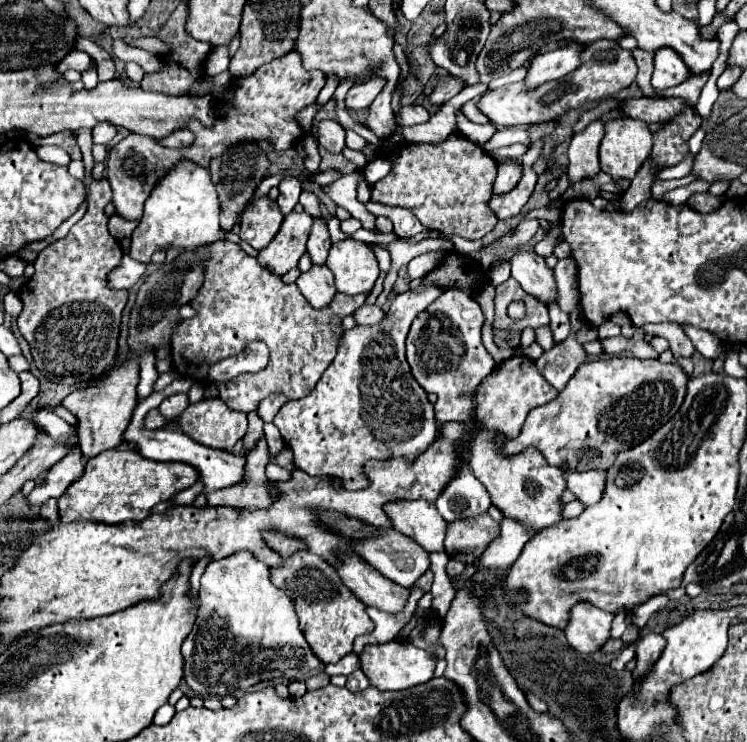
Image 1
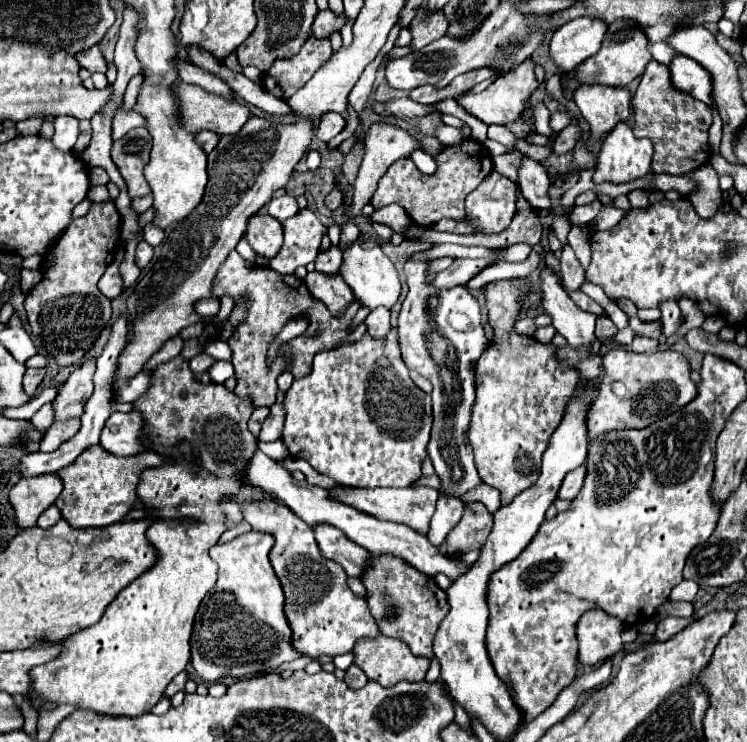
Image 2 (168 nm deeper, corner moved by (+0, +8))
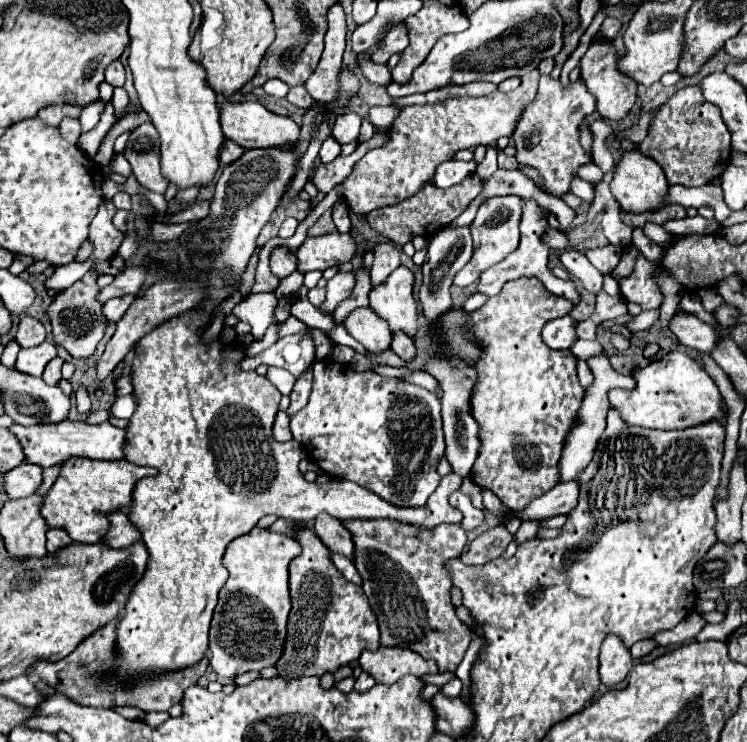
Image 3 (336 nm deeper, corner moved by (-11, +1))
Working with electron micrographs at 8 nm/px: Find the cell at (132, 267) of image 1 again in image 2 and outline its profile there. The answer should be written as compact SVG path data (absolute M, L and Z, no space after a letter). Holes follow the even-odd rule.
M116 257L110 265L108 265L108 269L106 269L106 273L102 275L102 279L98 281L98 289L108 297L108 299L116 299L120 293L122 293L122 289L124 289L124 279L122 279L122 275L120 275L120 263L122 263L122 257Z

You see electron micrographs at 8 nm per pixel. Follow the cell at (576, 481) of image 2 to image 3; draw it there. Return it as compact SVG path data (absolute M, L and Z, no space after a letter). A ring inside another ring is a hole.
M577 480L559 482L541 498L531 500L529 506L525 506L523 510L513 512L513 516L519 518L521 522L527 522L527 520L545 520L559 514L567 514L577 506L577 494L579 494Z

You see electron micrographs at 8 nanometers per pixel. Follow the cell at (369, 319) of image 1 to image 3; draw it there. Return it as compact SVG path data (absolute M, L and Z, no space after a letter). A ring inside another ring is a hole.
M393 334L391 350L393 350L399 358L403 358L405 362L409 362L411 358L415 358L415 352L417 352L413 340L411 340L409 336L405 336L405 334Z

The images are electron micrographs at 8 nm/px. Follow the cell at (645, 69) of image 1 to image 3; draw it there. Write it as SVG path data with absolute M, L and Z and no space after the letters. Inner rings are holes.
M689 86L657 108L651 130L637 148L663 168L671 186L705 186L707 182L719 178L727 168L731 156L731 136L719 110L703 98L699 86Z

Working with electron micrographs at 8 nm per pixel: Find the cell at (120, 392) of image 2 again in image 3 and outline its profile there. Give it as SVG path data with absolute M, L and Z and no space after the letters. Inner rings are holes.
M131 394L129 396L123 396L123 398L117 398L115 404L113 404L113 408L111 408L111 416L129 420L131 414L135 412L135 406L137 406L137 400Z

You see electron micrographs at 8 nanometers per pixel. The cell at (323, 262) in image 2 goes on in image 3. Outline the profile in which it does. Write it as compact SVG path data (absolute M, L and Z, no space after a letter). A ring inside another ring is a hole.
M337 272L329 282L327 282L327 300L319 308L325 314L331 314L335 306L343 300L349 298L355 288L355 276L351 272Z

